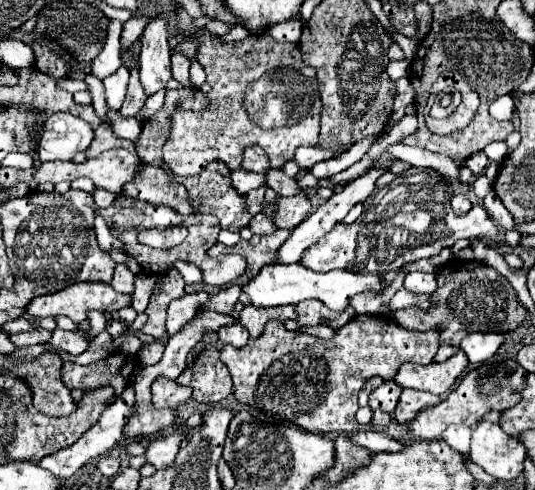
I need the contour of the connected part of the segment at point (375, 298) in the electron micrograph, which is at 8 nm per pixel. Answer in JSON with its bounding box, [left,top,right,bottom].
[350,273,404,315]

